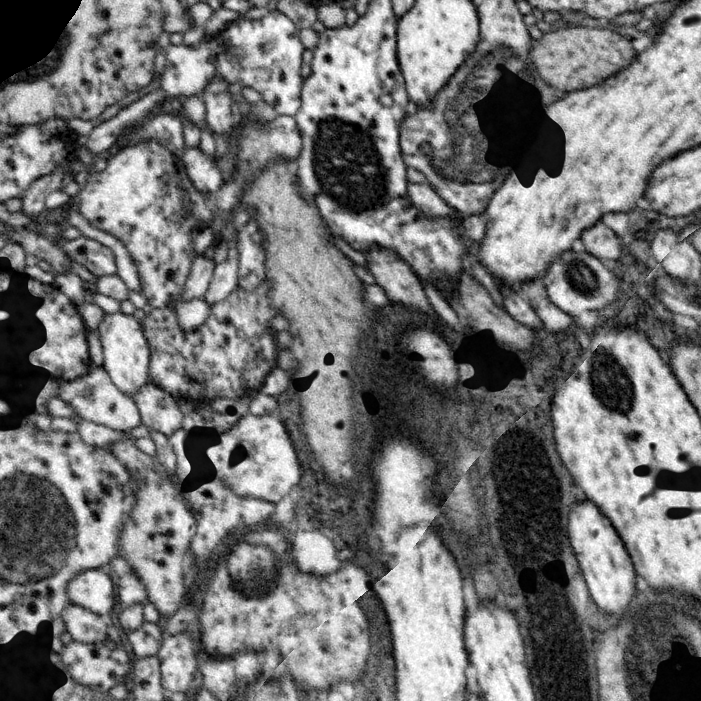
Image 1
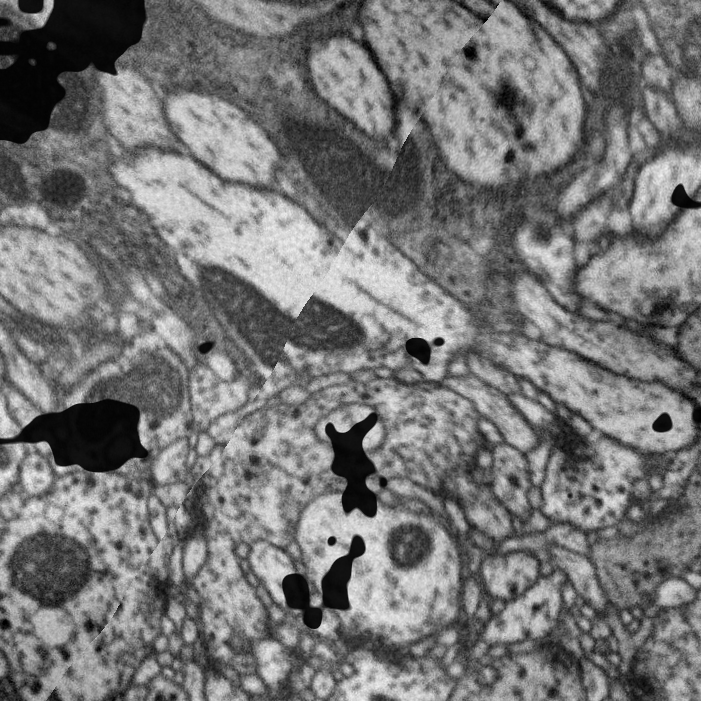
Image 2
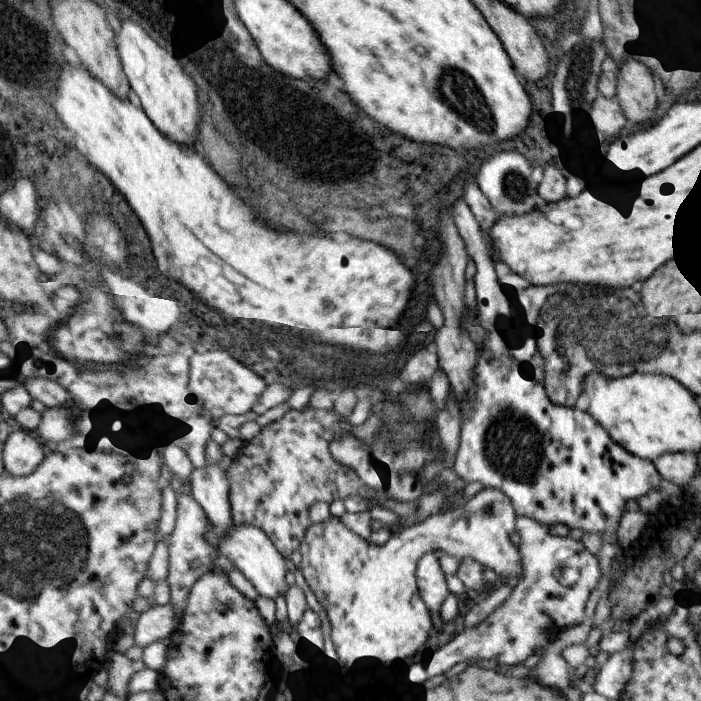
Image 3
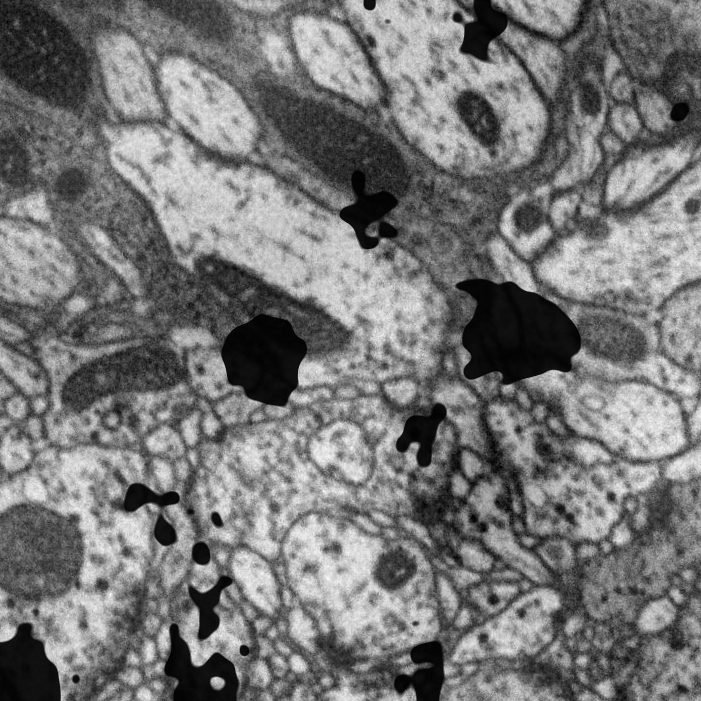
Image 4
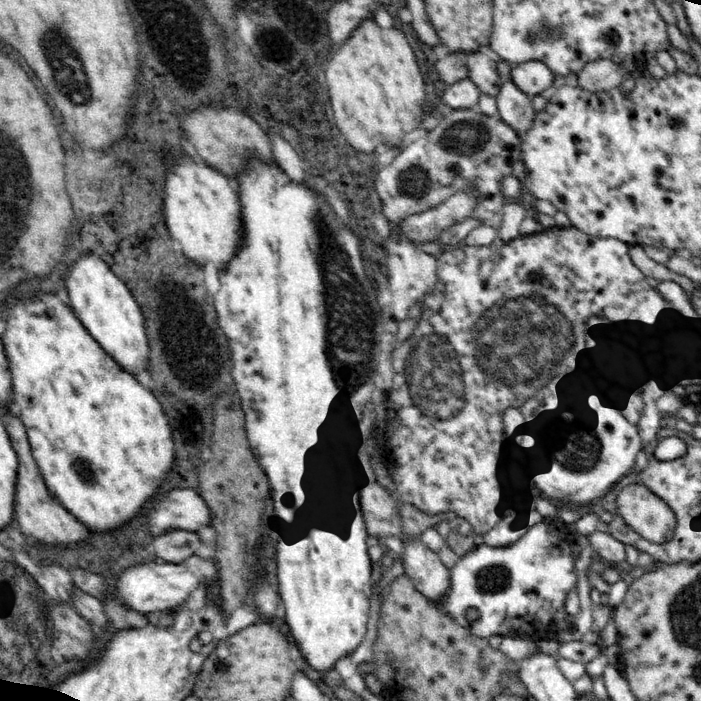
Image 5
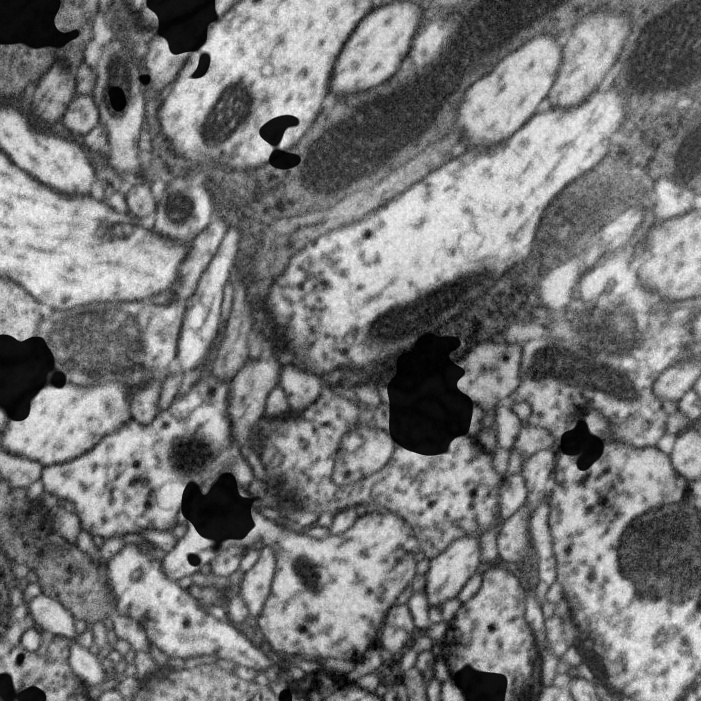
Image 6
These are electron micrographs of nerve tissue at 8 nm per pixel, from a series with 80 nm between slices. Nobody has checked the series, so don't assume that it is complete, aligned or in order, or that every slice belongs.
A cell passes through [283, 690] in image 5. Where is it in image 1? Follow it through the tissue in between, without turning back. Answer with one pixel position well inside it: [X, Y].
[565, 56]

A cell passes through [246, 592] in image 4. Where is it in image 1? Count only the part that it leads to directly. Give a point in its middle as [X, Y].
[126, 351]

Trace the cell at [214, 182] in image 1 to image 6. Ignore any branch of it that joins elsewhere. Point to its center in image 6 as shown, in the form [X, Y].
[256, 586]

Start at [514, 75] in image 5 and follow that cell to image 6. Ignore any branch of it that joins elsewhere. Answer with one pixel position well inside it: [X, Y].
[689, 455]

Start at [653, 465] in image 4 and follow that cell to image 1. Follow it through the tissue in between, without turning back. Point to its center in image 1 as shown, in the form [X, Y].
[350, 166]

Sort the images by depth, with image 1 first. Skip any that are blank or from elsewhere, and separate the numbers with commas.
1, 3, 6, 4, 2, 5

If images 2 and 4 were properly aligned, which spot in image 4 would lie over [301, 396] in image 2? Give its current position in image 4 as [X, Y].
[296, 409]

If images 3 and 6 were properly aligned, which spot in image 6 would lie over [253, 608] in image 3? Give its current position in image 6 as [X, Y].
[464, 604]

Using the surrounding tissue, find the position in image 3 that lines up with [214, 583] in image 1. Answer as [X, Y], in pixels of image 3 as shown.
[88, 367]

